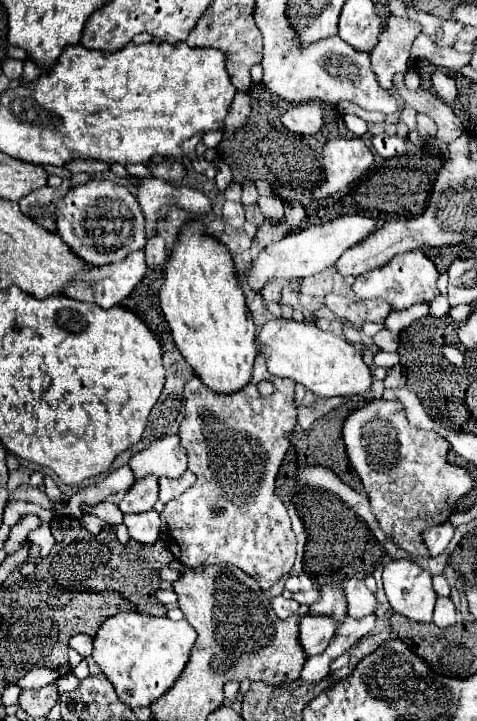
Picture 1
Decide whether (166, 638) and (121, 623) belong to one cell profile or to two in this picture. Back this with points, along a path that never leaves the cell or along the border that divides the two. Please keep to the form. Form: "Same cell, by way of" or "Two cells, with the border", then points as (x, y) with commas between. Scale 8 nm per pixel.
Same cell, by way of (144, 634)

